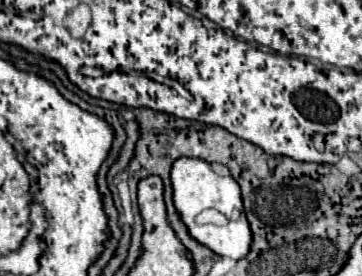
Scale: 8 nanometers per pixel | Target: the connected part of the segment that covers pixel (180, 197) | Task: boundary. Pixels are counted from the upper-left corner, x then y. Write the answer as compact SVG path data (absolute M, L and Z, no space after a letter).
M198 158L176 160L170 178L174 188L174 206L180 212L184 224L188 226L192 238L208 246L218 256L232 260L244 258L250 252L252 230L244 214L242 192L238 182L232 176L218 176L208 162Z

